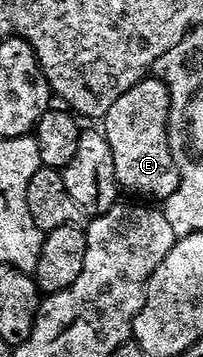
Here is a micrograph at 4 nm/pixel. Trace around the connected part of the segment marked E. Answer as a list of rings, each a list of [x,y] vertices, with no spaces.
[[[154,76],[143,77],[109,106],[103,117],[101,131],[113,153],[114,176],[120,189],[157,200],[167,199],[169,194],[177,190],[180,174],[175,166],[173,147],[169,144],[169,116],[169,90],[166,83]]]

